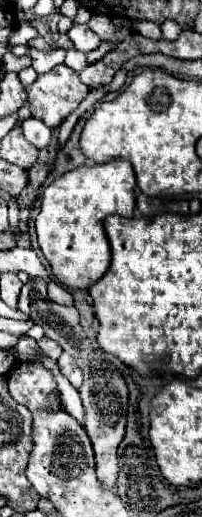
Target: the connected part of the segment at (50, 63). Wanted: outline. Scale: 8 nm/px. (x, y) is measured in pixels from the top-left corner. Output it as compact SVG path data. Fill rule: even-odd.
M29 47L29 52L32 58L32 67L38 75L47 73L56 65L62 64L66 54L66 50L61 48L47 53Z

